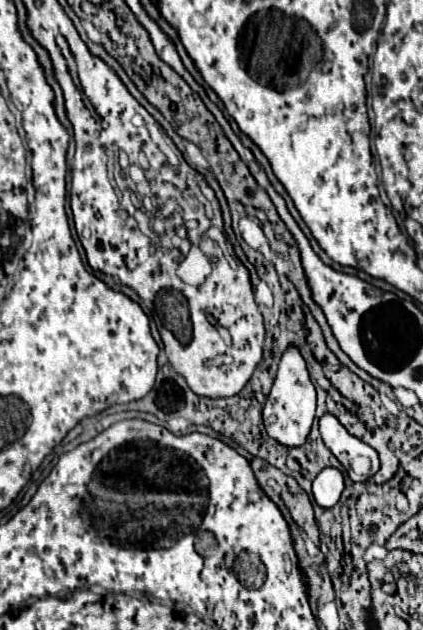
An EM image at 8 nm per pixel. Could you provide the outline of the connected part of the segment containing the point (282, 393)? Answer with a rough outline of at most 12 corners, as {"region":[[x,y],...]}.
{"region":[[300,349],[280,359],[264,407],[268,435],[300,447],[316,391]]}

